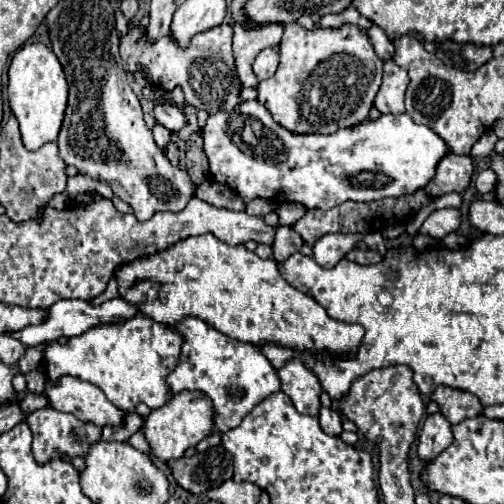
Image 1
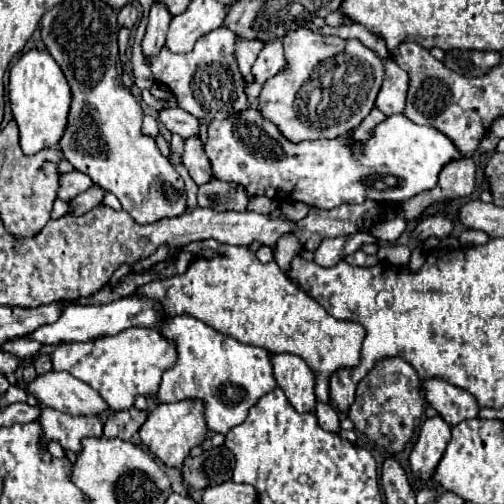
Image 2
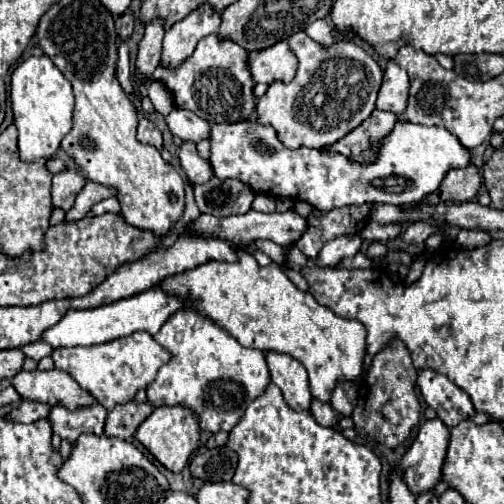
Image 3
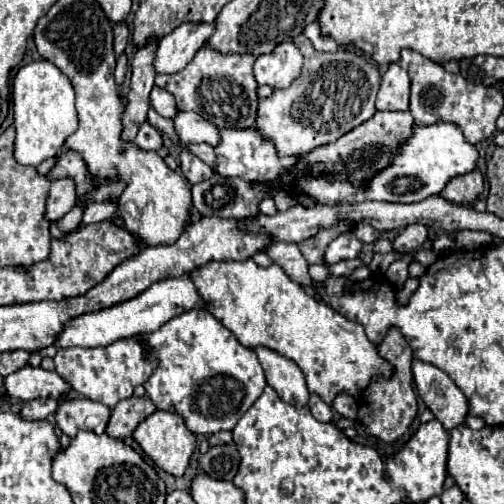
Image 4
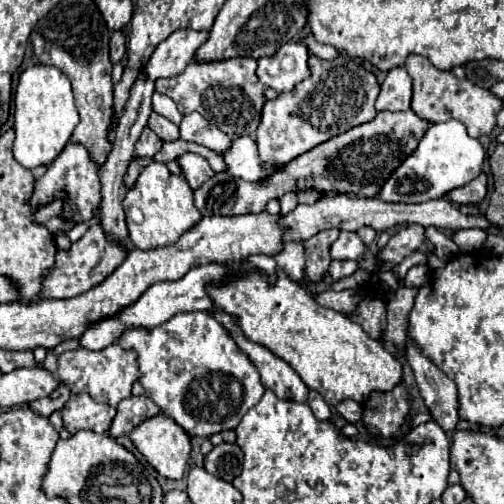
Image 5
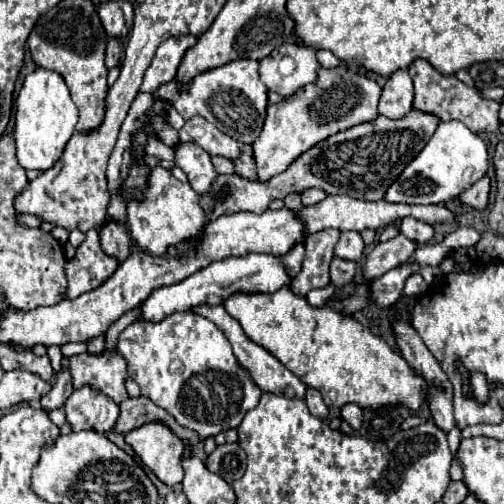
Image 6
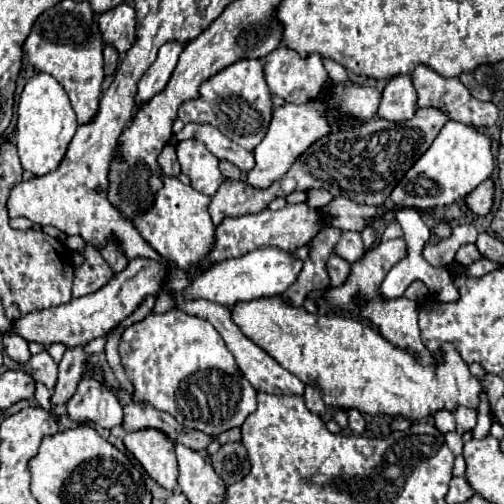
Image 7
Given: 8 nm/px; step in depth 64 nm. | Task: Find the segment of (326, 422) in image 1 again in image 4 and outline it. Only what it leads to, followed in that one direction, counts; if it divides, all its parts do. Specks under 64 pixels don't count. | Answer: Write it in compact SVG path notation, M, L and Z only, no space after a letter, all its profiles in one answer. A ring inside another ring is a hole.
M310 394L308 406L312 410L312 416L316 416L316 420L320 420L320 422L330 422L332 420L332 408L318 394Z

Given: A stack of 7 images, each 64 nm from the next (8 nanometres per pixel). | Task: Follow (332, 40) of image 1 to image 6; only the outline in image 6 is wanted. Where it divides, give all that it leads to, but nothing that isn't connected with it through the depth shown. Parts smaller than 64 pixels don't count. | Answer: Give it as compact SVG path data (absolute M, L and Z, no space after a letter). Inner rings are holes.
M340 64L336 70L326 70L320 66L316 84L302 88L296 96L268 106L264 128L256 138L256 144L252 144L256 160L256 180L268 182L270 178L278 176L300 154L304 154L320 140L342 132L344 128L376 120L380 94L380 86L374 80L362 76L354 66Z

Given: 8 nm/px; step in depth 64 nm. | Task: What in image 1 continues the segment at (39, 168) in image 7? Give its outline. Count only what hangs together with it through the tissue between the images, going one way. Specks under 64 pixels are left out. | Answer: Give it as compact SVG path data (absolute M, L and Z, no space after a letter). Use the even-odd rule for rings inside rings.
M30 44L22 46L16 52L8 68L8 102L20 124L22 142L26 150L38 150L46 142L58 140L68 102L68 82L64 78L58 58L48 46Z

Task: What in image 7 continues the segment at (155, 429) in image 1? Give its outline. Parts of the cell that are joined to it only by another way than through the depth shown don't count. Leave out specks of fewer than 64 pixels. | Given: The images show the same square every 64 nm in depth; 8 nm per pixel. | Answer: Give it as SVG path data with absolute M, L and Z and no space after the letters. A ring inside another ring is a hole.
M150 428L128 432L124 436L124 446L128 452L134 454L134 458L142 464L142 468L156 484L160 484L166 490L176 488L178 466L174 446L168 440L168 436Z

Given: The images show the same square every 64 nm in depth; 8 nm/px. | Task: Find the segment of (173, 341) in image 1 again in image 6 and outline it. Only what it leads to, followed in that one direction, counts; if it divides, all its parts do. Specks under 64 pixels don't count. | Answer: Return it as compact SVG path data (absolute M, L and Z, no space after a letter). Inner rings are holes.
M102 352L100 356L94 354L78 354L62 360L62 366L68 366L74 378L74 388L80 388L84 384L98 386L104 394L108 394L116 404L126 400L126 364L124 358L114 352Z

